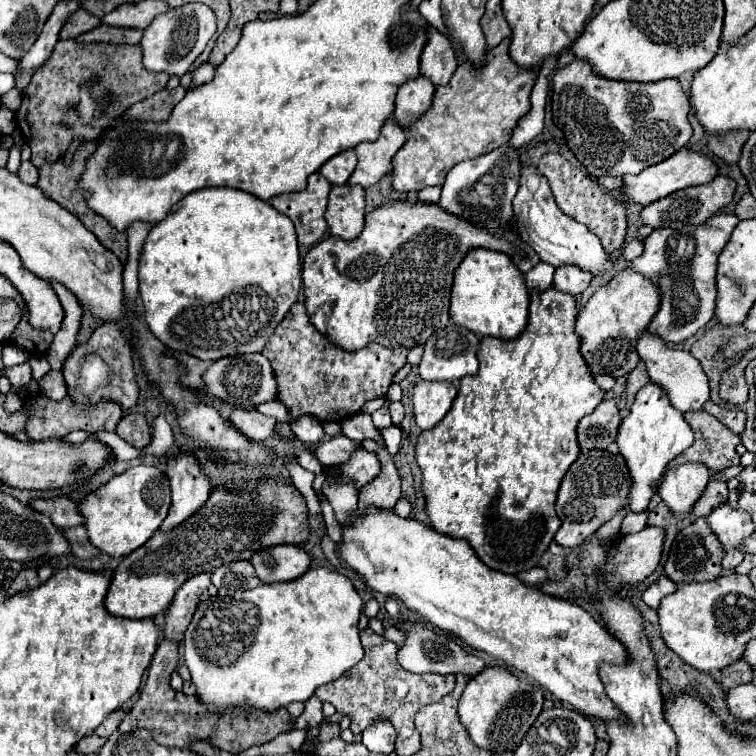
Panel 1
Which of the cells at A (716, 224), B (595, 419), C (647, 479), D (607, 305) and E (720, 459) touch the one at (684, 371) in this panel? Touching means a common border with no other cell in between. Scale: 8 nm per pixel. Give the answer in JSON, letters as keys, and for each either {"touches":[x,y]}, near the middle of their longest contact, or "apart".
{"A":{"touches":[660,338]},"B":"apart","C":{"touches":[668,396]},"D":{"touches":[636,344]},"E":{"touches":[693,410]}}

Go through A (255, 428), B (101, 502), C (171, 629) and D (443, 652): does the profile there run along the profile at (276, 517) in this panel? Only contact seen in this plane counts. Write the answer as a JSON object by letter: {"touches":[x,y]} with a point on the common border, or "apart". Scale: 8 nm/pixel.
{"A":"apart","B":{"touches":[140,546]},"C":{"touches":[181,587]},"D":"apart"}

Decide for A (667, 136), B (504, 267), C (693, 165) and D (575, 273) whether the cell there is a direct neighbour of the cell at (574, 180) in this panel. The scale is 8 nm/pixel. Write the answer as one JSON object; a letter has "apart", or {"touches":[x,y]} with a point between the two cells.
{"A":{"touches":[589,175]},"B":"apart","C":{"touches":[622,198]},"D":"apart"}

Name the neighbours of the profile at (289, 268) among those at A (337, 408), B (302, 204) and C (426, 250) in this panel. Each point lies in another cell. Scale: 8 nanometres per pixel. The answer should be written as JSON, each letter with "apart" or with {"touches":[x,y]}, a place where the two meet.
{"A":{"touches":[276,326]},"B":{"touches":[290,219]},"C":{"touches":[300,274]}}

